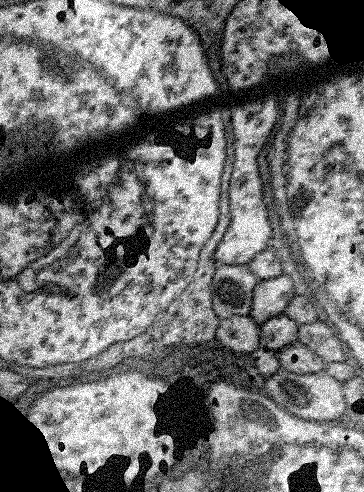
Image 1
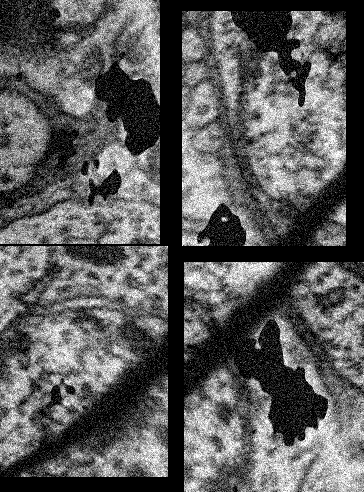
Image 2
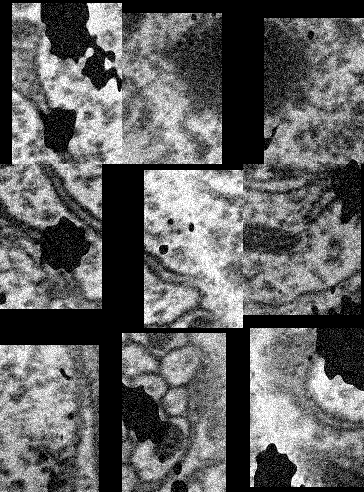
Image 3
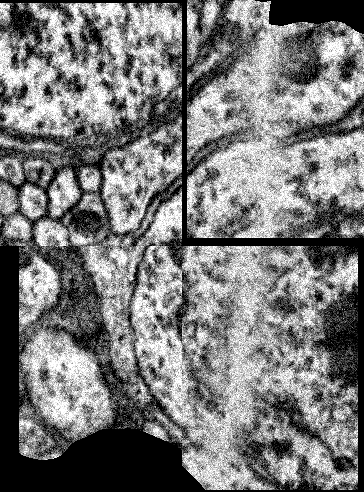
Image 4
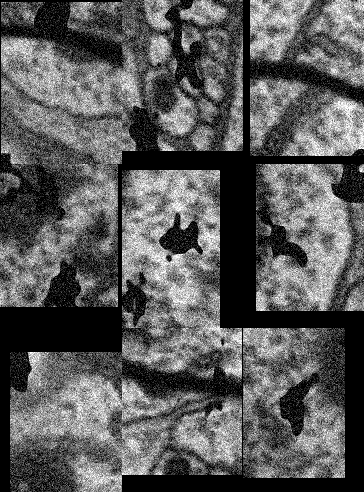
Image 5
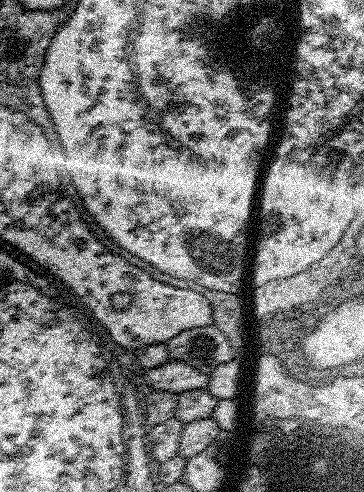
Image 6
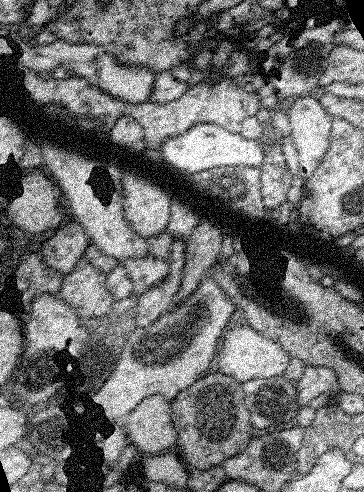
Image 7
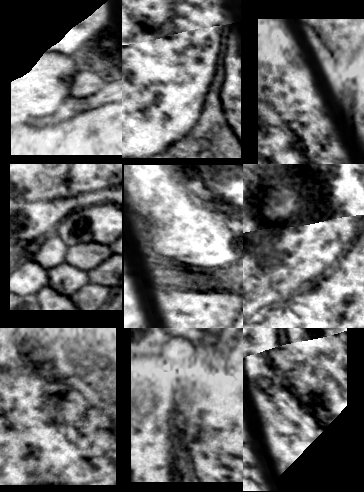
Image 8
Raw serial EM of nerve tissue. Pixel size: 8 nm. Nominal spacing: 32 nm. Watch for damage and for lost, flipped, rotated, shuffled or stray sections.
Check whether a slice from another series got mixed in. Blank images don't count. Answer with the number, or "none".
7

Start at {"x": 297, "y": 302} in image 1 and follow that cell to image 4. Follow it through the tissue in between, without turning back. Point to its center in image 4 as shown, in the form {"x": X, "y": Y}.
{"x": 39, "y": 170}

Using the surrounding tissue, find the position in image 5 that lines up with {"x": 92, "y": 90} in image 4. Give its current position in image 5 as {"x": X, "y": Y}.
{"x": 163, "y": 194}

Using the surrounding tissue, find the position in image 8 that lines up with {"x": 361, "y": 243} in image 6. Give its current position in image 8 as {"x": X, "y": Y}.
{"x": 91, "y": 88}

